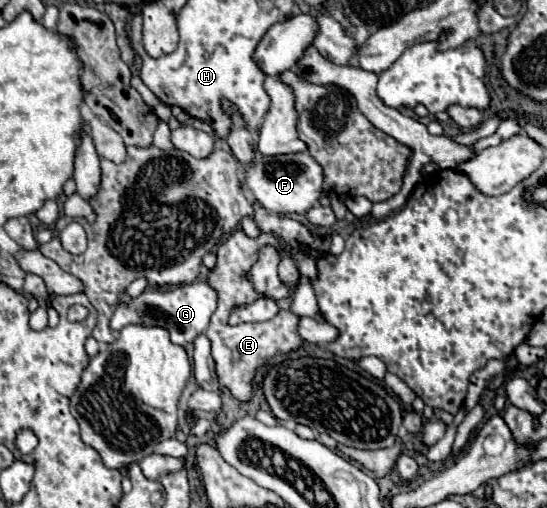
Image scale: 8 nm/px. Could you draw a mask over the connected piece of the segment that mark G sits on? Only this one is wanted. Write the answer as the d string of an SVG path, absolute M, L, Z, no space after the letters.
M193 282L193 284L183 284L171 290L161 290L161 288L147 288L143 290L137 298L127 296L121 292L117 310L113 312L111 318L111 330L119 332L121 328L129 324L145 324L145 326L159 326L169 330L169 336L173 344L187 346L191 344L199 334L203 334L209 326L209 318L217 308L217 292L207 284L207 282Z

